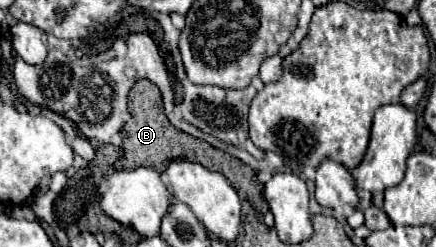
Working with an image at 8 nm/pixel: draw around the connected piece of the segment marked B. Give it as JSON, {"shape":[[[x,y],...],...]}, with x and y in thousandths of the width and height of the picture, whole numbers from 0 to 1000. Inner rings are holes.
{"shape":[[[319,320],[305,360],[296,368],[296,393],[291,393],[291,425],[296,425],[296,457],[300,457],[300,482],[282,506],[282,603],[287,603],[287,628],[259,668],[264,684],[310,684],[310,676],[351,676],[351,684],[374,684],[374,668],[392,660],[392,644],[420,644],[420,652],[452,652],[461,660],[466,676],[484,684],[484,692],[498,692],[498,700],[511,700],[521,717],[521,733],[539,757],[539,773],[576,814],[576,830],[599,854],[599,862],[612,862],[617,838],[603,806],[603,749],[589,733],[589,709],[571,684],[571,668],[562,668],[557,652],[544,652],[534,628],[516,619],[516,611],[498,611],[489,603],[479,579],[461,571],[461,563],[447,563],[429,538],[415,538],[406,530],[378,474],[378,449],[374,449],[374,409],[369,409],[369,368],[360,344],[351,344],[346,328],[337,320]]]}

